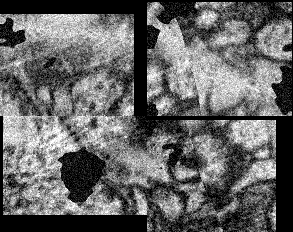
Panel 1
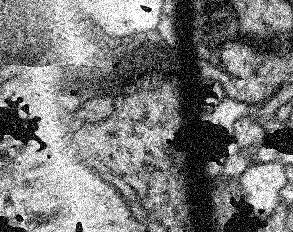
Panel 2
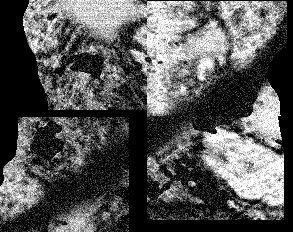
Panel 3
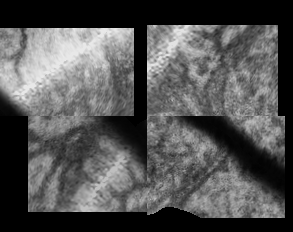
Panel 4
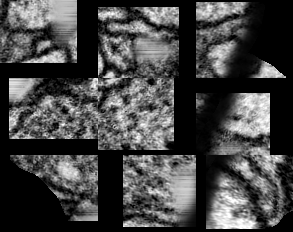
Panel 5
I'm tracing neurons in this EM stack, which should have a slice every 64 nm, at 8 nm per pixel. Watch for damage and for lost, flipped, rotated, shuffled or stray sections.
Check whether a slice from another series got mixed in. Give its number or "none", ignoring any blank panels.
none

